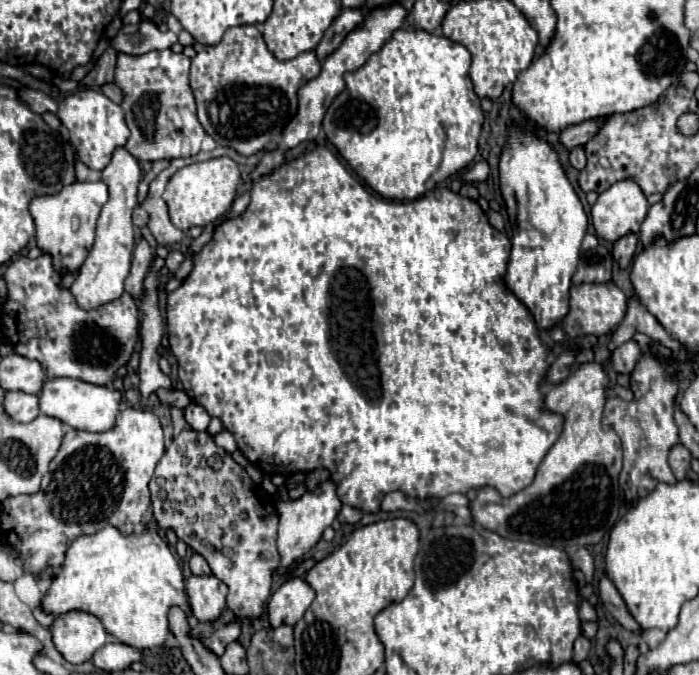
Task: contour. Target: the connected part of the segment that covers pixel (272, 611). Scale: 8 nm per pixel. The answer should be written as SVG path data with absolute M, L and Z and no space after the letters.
M300 576L286 580L268 602L268 620L274 628L282 624L294 626L314 600L314 590Z

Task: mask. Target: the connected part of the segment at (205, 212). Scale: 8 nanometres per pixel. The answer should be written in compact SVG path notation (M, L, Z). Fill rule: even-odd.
M226 156L180 168L168 180L168 186L164 190L164 202L168 204L172 224L186 232L192 226L206 226L214 222L232 206L238 186L240 186L240 170L236 162Z

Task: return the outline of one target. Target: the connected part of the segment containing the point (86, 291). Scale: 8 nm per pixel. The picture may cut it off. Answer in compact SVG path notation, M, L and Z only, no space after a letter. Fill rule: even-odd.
M116 148L110 164L102 170L102 182L108 186L110 198L100 212L94 246L92 246L86 262L82 264L74 284L70 286L70 292L82 310L100 308L100 306L120 298L124 292L124 280L130 272L132 250L134 250L132 210L138 206L136 194L138 194L140 178L142 178L142 170L140 170L138 160L128 150Z

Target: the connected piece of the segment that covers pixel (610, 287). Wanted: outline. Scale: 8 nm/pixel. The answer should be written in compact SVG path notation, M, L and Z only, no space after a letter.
M606 282L606 284L572 284L570 286L570 310L560 320L560 326L564 328L564 332L572 340L582 336L582 334L584 336L586 334L602 336L602 334L608 334L608 332L616 330L618 324L622 322L624 314L626 314L626 296L614 282Z

